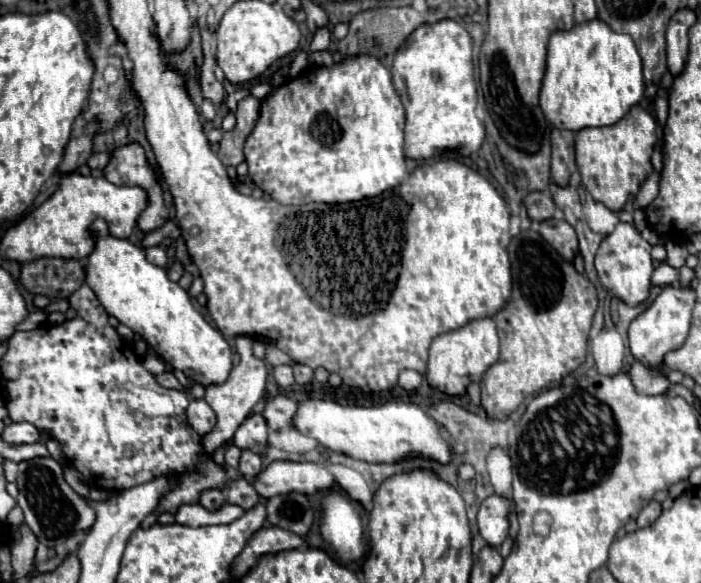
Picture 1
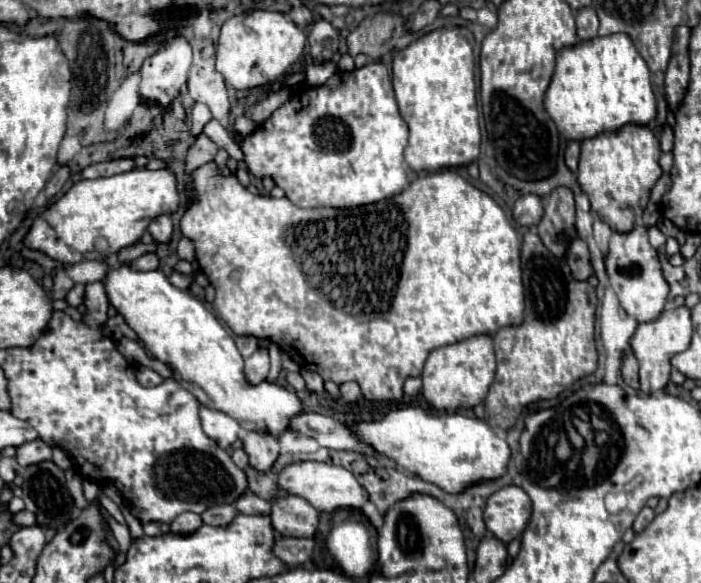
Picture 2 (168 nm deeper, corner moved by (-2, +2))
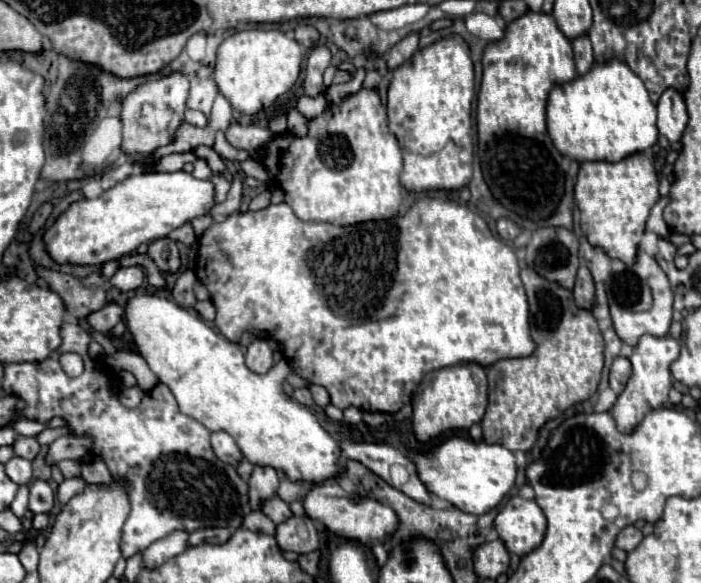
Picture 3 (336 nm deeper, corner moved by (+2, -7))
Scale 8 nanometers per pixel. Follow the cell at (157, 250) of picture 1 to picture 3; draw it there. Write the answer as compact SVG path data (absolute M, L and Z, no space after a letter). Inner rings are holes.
M121 267L111 277L111 285L121 291L135 291L143 285L143 281L145 281L145 273L141 267Z

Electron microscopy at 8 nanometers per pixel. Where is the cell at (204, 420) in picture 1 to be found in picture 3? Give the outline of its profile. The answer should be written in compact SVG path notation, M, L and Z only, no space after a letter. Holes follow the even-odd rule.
M213 431L211 433L211 447L213 447L213 453L221 461L225 461L229 465L237 465L239 459L243 457L241 451L239 451L239 447L235 445L233 437L229 433L225 433L225 431Z

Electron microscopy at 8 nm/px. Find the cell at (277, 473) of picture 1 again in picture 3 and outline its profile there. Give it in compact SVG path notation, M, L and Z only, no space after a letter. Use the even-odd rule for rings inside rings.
M335 479L313 485L303 499L303 507L305 507L305 513L309 519L319 521L321 525L325 525L329 531L333 531L339 537L359 541L363 545L373 545L375 541L385 541L385 537L391 535L397 527L395 511L391 507L385 507L365 495L361 497L359 493L347 493Z

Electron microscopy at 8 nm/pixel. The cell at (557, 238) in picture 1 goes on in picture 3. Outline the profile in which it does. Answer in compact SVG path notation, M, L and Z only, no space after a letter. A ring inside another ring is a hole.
M581 265L577 271L577 279L575 279L575 287L573 287L573 297L575 303L583 309L591 309L593 299L595 299L595 287L593 287L593 279L591 273L587 269L587 265Z

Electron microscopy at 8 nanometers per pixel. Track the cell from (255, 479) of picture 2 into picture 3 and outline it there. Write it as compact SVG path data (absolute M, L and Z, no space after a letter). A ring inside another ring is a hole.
M277 495L265 499L265 501L261 503L261 511L263 511L265 515L269 515L269 519L271 519L275 525L287 521L287 519L293 515L293 513L289 511L289 505L287 505L281 497L277 497Z

